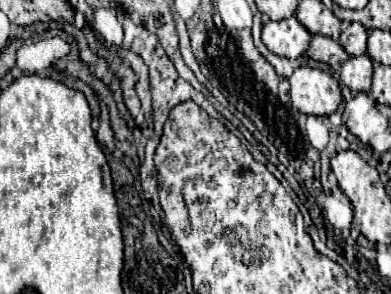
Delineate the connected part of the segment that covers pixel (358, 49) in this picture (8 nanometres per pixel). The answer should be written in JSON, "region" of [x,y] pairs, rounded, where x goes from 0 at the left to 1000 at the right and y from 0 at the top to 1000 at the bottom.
{"region":[[[885,82],[875,95],[864,143],[880,156],[890,190],[926,190],[926,184],[936,184],[941,102],[926,82]]]}

